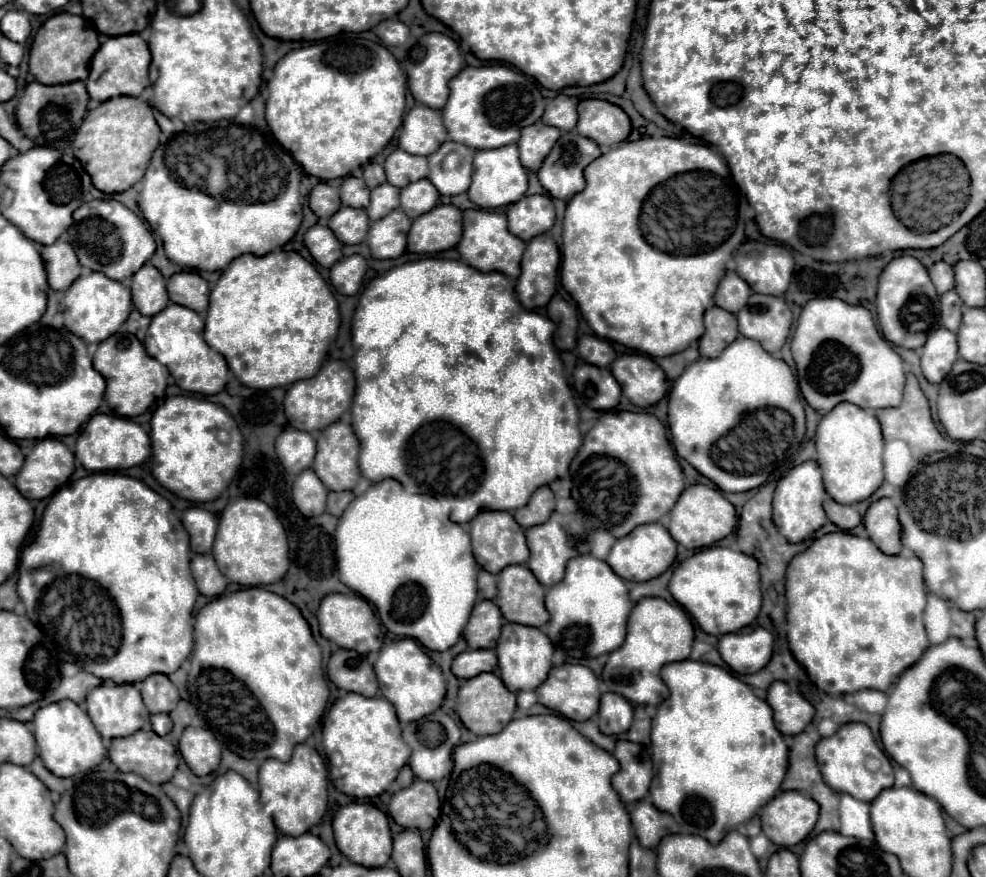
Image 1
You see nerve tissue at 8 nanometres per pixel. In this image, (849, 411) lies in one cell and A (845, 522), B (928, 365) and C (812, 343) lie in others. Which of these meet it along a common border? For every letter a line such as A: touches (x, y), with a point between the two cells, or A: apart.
A: touches (840, 502)
B: apart
C: touches (849, 402)

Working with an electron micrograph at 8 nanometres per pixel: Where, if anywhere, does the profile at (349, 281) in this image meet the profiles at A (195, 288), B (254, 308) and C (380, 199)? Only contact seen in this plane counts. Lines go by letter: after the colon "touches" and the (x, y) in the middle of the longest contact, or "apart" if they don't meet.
A: apart
B: touches (331, 287)
C: apart

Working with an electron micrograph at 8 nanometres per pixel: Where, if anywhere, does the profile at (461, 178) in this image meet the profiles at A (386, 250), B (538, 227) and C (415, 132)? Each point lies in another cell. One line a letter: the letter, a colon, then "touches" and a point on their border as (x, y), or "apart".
A: apart
B: apart
C: touches (437, 148)

